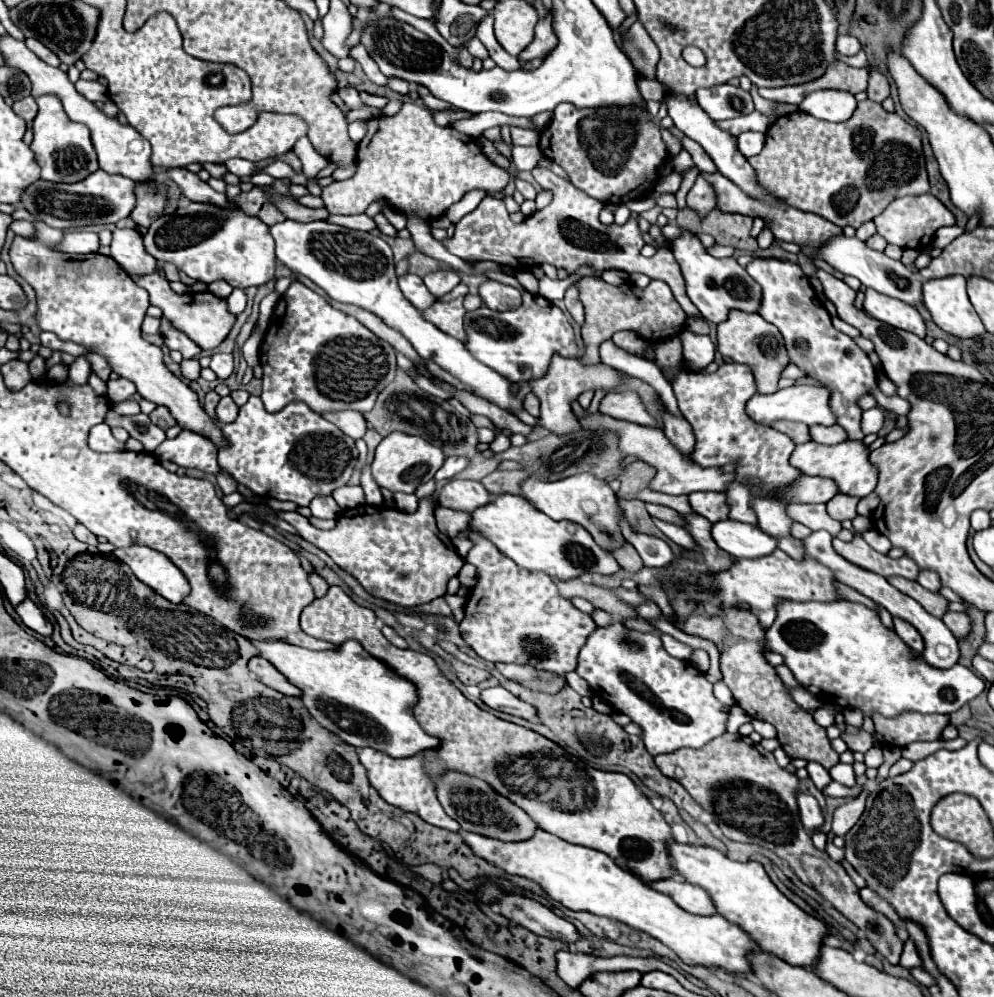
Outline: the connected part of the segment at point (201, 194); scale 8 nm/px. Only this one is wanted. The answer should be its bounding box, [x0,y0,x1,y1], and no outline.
[167,168,227,206]

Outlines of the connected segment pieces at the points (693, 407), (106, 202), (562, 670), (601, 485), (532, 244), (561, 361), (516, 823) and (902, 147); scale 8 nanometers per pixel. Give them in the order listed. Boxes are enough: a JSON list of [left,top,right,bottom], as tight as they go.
[[663,362,801,538],[21,170,135,228],[459,530,597,676],[521,474,627,554],[441,167,703,320],[511,354,625,436],[437,772,537,840],[749,100,929,228]]

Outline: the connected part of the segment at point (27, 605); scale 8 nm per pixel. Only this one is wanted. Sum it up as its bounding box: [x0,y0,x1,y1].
[17,598,53,638]

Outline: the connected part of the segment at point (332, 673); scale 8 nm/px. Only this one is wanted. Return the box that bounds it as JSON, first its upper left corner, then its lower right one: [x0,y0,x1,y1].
[249,640,439,758]

